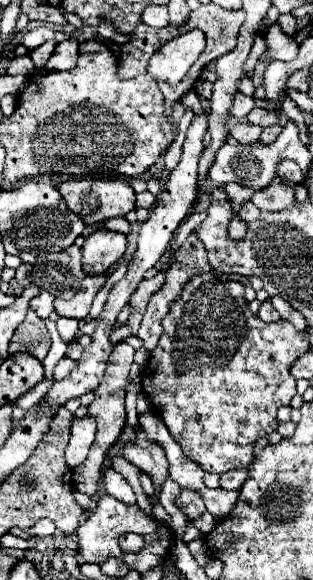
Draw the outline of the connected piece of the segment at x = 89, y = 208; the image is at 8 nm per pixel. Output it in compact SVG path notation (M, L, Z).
M81 178L81 180L67 180L57 186L61 196L65 198L67 206L85 222L97 224L113 216L125 216L127 212L135 210L135 192L125 180L101 180L101 178Z

